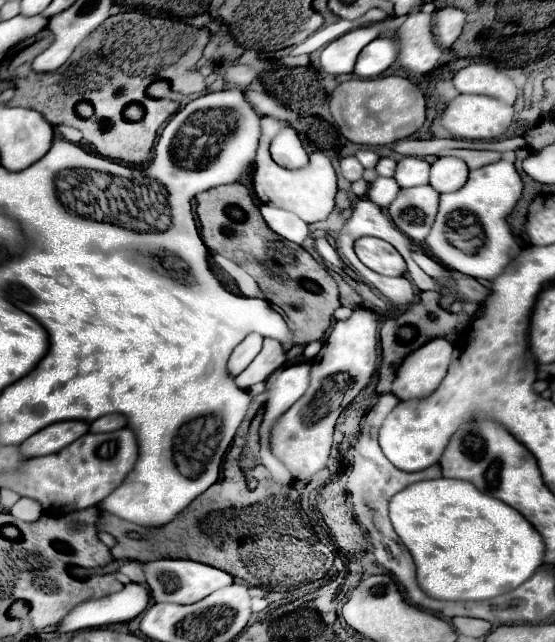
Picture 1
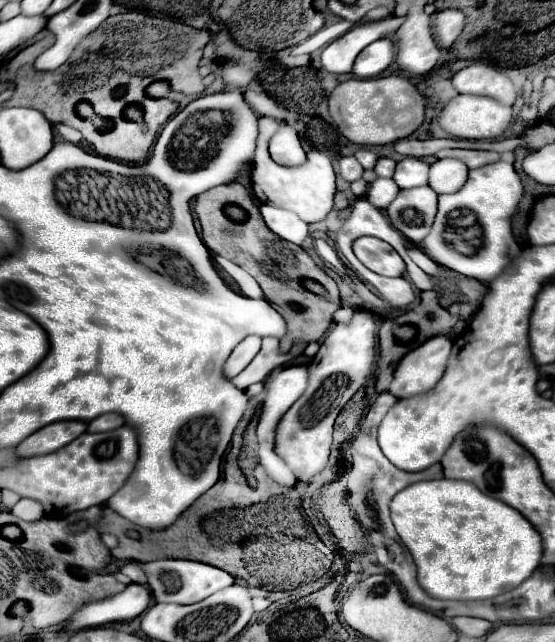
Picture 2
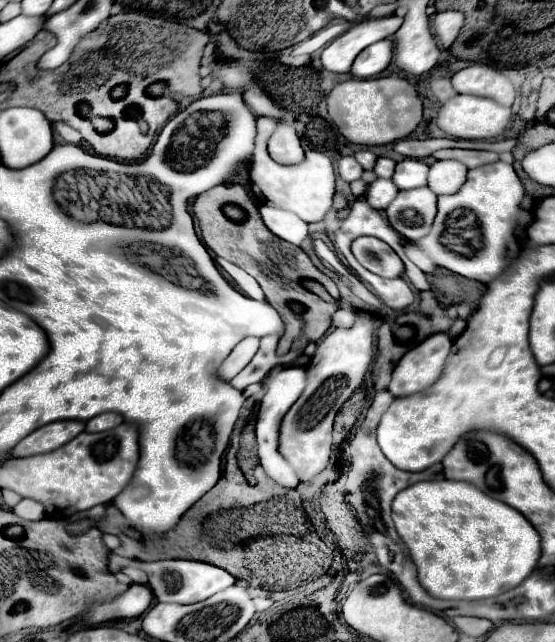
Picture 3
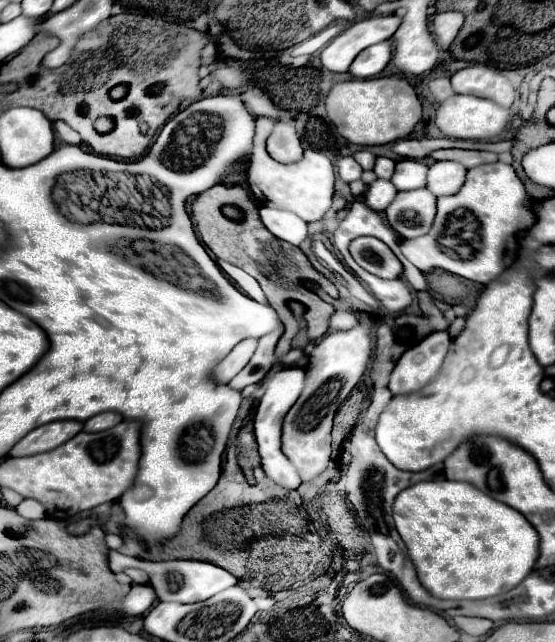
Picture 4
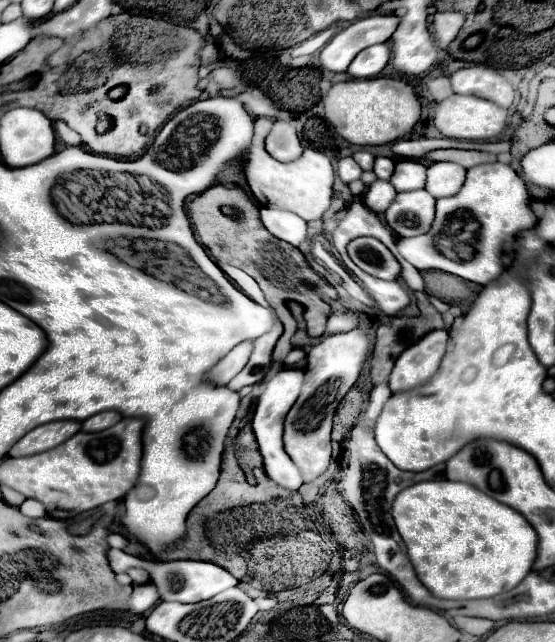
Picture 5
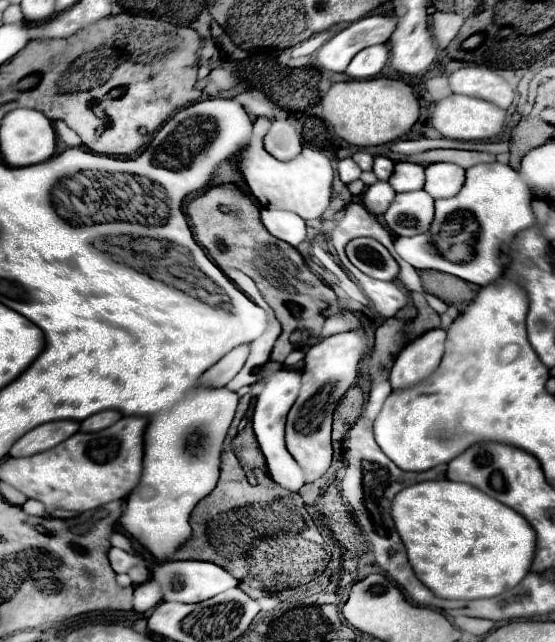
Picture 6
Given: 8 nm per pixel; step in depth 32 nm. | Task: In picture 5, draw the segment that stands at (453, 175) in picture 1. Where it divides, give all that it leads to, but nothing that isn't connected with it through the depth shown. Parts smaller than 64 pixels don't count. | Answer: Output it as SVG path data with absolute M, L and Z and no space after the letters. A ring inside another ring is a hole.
M434 162L428 166L428 182L426 190L434 198L454 196L464 184L466 168L456 162Z

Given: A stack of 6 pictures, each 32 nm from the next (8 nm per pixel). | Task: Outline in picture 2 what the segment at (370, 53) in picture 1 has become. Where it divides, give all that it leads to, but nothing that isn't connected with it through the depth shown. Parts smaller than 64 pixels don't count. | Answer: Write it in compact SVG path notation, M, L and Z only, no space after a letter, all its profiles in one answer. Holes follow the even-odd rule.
M380 38L380 40L368 44L368 48L364 48L364 52L360 52L360 56L354 62L352 72L358 78L374 78L392 64L394 56L396 56L394 42L390 38Z

